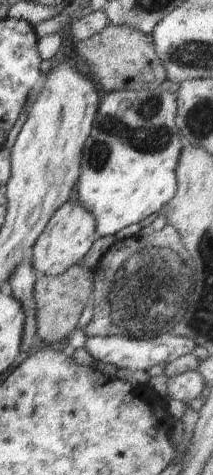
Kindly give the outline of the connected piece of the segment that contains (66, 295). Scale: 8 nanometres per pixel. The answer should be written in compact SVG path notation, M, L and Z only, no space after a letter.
M80 264L72 265L62 275L48 277L37 273L35 283L35 302L37 309L37 333L40 343L53 345L68 338L77 328L80 315L90 301L94 287L93 270L88 271Z

